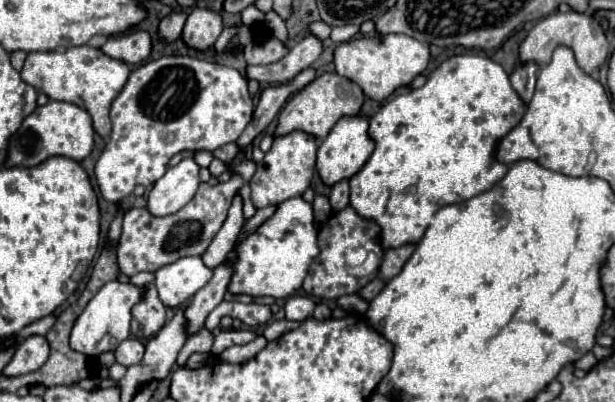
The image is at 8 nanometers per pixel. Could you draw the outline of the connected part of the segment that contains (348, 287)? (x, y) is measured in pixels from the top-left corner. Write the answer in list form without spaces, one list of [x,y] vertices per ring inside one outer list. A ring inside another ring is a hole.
[[[347,207],[339,213],[333,213],[331,219],[321,227],[321,231],[319,231],[319,249],[321,249],[321,253],[313,259],[313,263],[309,267],[309,273],[303,281],[303,291],[307,295],[319,297],[319,299],[339,299],[343,295],[357,293],[363,285],[369,283],[369,279],[365,279],[365,277],[363,279],[351,277],[347,273],[345,265],[363,263],[369,251],[383,257],[381,229],[375,221],[359,217],[353,207]]]

